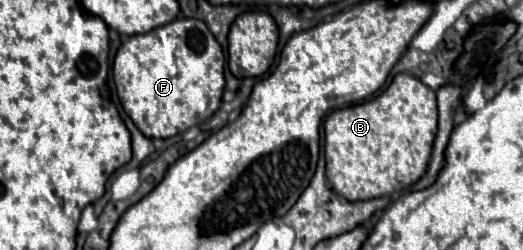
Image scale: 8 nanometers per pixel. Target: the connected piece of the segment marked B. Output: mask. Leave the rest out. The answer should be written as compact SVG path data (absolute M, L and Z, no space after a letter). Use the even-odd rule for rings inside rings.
M396 74L392 84L376 98L338 108L326 118L326 178L350 202L402 192L424 176L436 130L436 92L412 74Z

